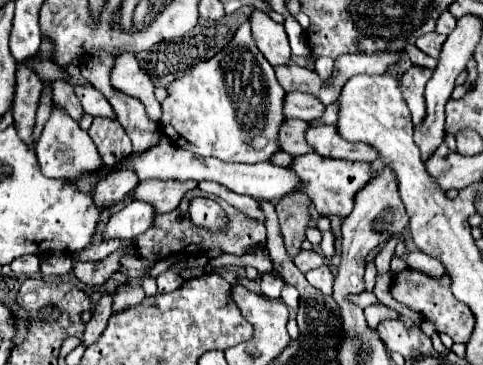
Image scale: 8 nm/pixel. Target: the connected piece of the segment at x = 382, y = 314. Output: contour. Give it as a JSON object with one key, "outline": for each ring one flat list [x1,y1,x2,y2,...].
{"outline":[[382,303,366,307,364,309,364,315,368,325,374,329,384,320,398,318,397,312,390,310]]}

